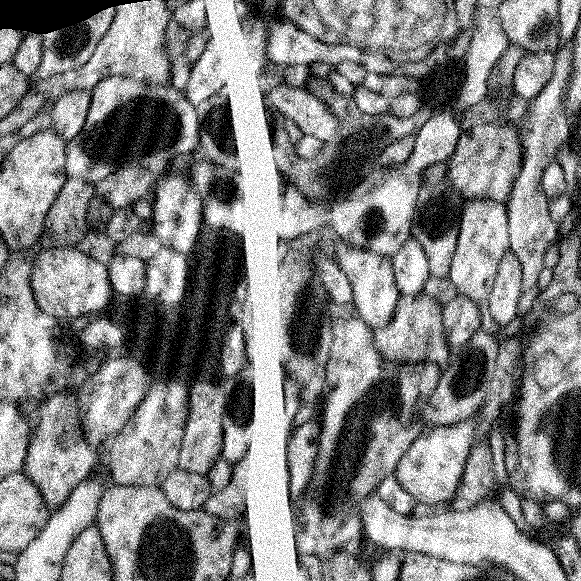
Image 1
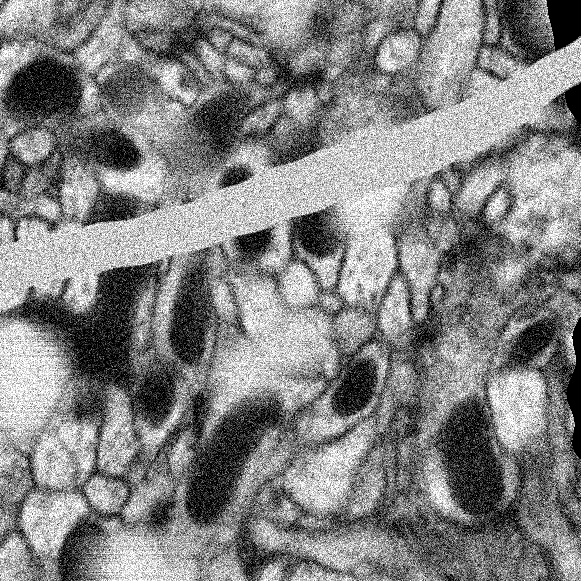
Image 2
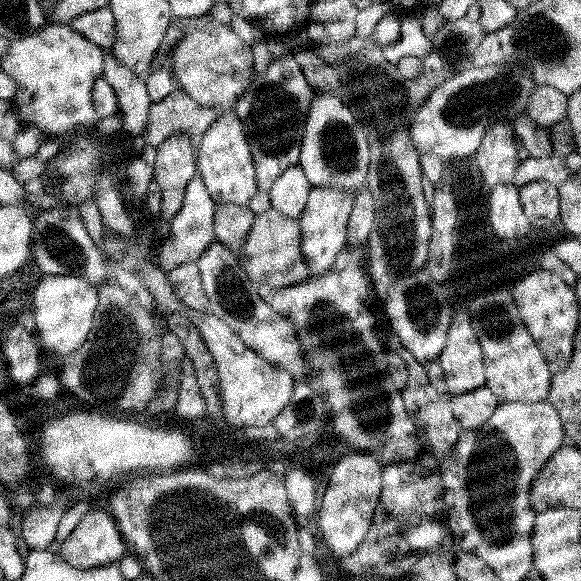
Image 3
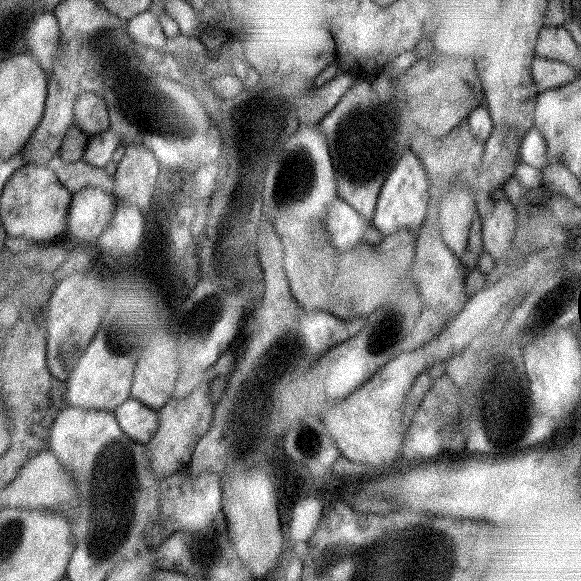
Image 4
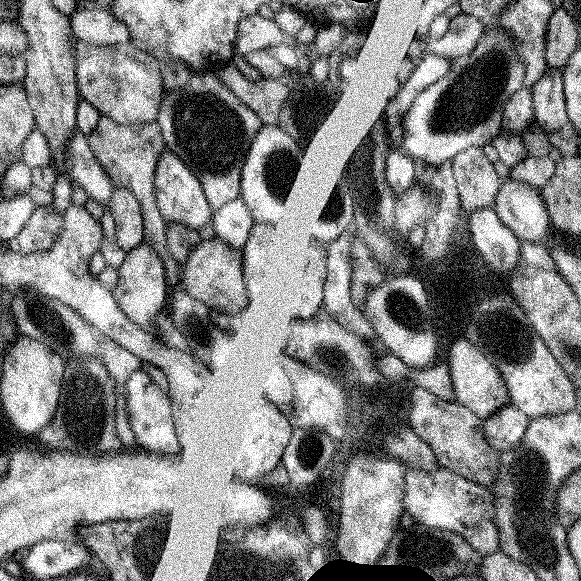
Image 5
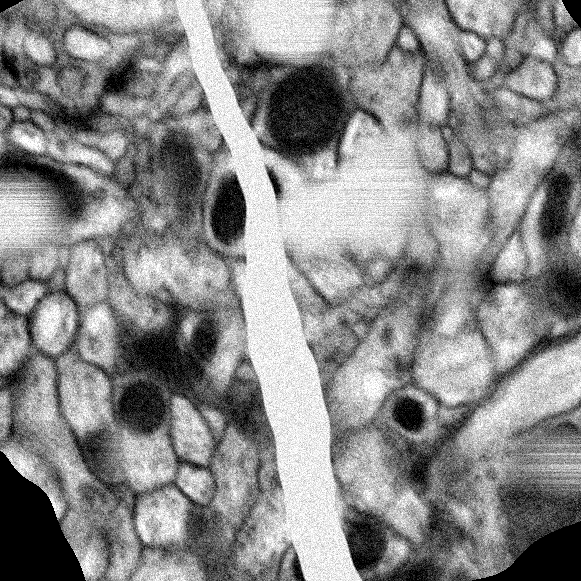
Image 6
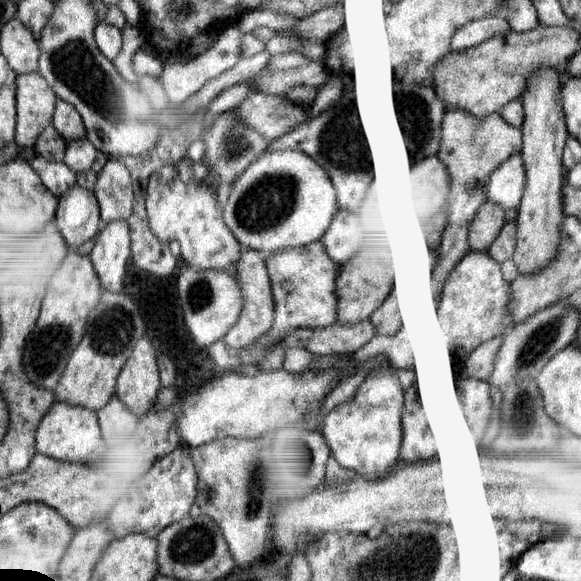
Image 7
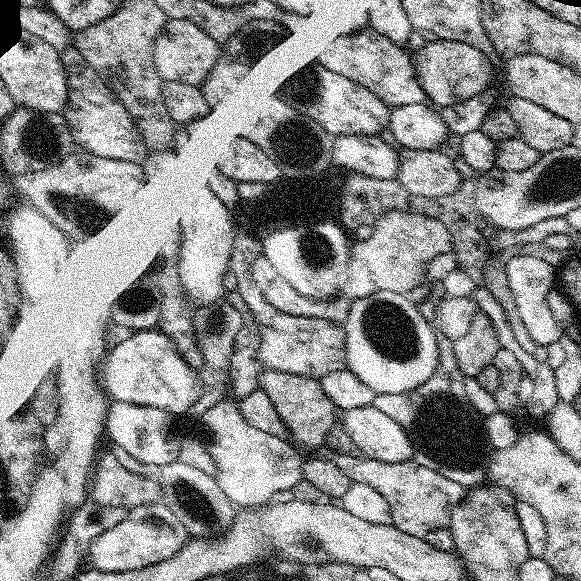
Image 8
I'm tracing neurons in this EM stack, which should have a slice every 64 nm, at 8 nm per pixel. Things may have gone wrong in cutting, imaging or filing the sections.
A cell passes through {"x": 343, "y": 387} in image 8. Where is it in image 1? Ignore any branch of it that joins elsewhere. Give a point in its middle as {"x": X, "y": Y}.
{"x": 412, "y": 267}

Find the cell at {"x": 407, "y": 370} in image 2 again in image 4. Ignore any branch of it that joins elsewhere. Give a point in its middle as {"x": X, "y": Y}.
{"x": 430, "y": 327}

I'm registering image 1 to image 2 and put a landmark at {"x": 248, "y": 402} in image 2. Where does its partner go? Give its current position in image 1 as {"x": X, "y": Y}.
{"x": 367, "y": 395}

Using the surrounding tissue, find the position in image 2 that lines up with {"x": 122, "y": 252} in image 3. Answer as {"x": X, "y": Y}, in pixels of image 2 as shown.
{"x": 464, "y": 349}

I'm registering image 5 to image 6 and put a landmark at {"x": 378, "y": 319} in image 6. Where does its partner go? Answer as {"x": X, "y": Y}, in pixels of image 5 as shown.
{"x": 285, "y": 360}

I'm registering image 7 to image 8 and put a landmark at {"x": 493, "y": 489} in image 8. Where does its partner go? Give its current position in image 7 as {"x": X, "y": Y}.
{"x": 446, "y": 76}

